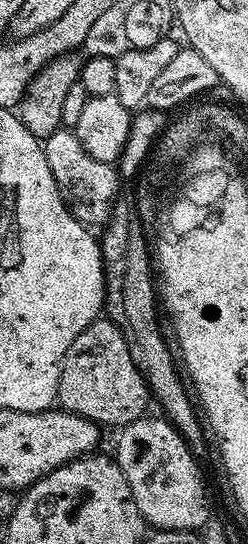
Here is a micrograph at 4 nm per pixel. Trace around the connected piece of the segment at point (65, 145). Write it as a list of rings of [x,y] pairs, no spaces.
[[[72,129],[56,131],[49,139],[43,140],[43,145],[50,173],[54,173],[60,196],[64,198],[65,205],[72,210],[73,217],[85,225],[104,225],[118,196],[117,168],[110,163],[94,161],[94,157],[90,157],[90,153],[82,149],[75,130]]]

